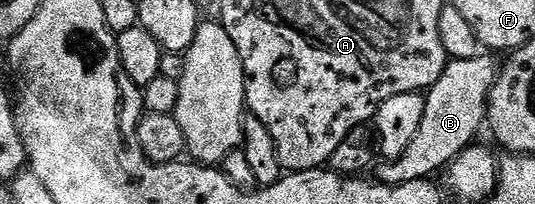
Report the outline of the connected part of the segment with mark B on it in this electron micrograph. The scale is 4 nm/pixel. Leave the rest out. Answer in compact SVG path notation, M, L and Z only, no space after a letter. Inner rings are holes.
M482 54L475 58L463 58L462 60L449 60L445 65L443 74L439 82L435 82L433 87L428 89L425 96L425 109L423 110L423 122L419 122L419 134L415 134L415 139L411 141L411 146L398 160L391 160L382 163L376 169L376 179L383 184L406 184L432 177L432 172L448 169L453 159L466 148L474 143L480 128L484 129L487 124L487 113L489 110L489 92L497 80L499 71L498 61L493 61L494 57L489 54Z

